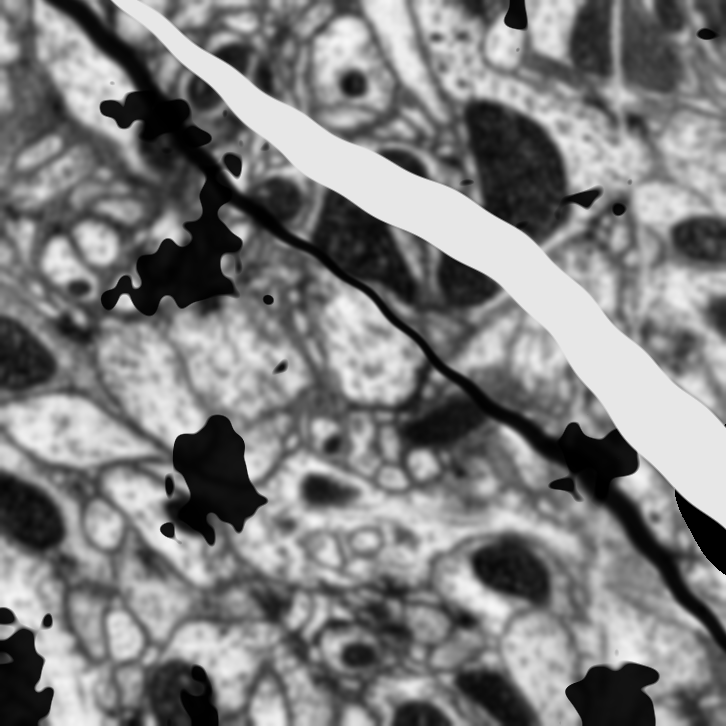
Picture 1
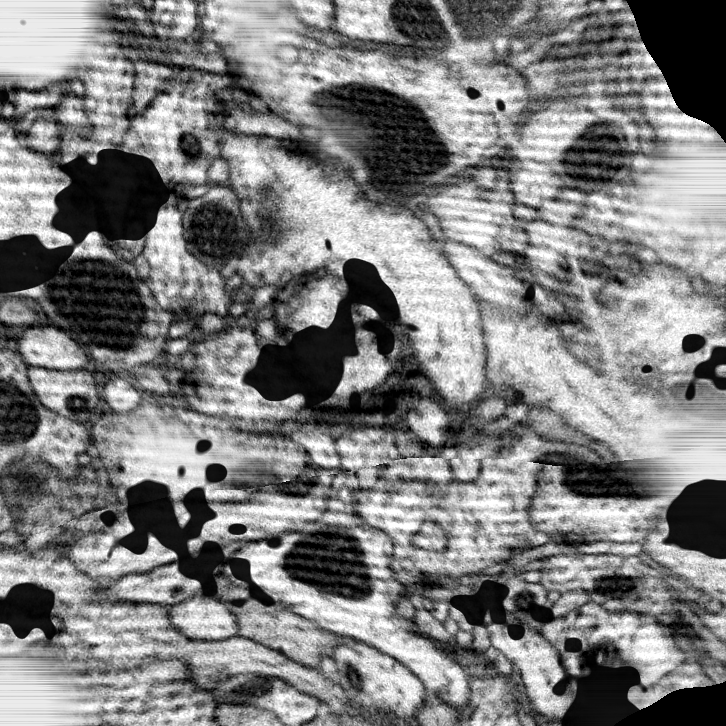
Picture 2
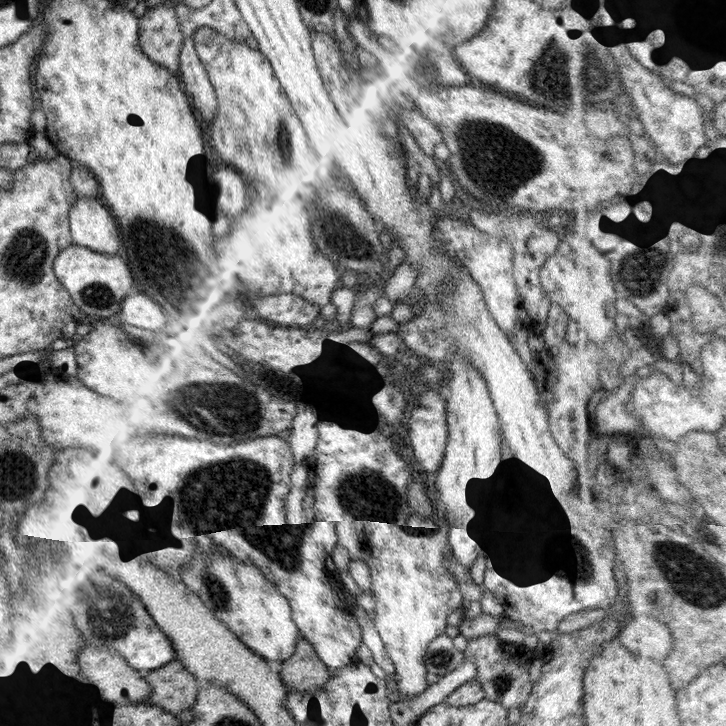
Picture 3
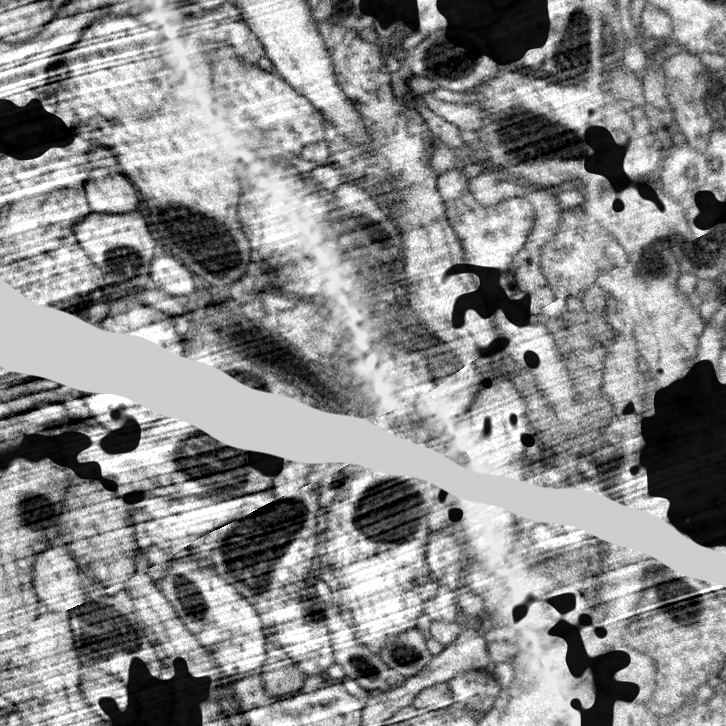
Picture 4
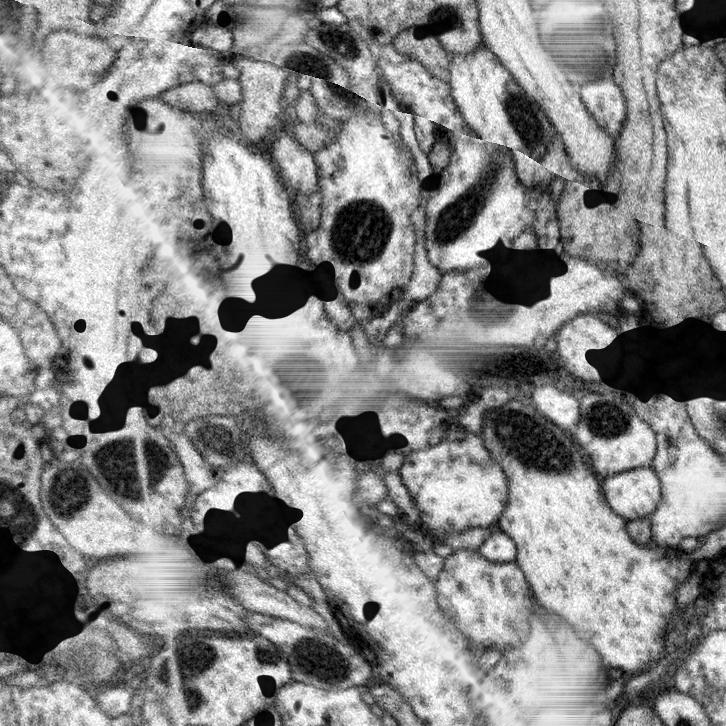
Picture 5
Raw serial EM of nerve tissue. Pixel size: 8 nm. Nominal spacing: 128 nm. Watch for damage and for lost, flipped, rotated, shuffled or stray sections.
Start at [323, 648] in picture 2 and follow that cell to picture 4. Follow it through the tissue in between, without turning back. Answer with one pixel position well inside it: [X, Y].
[98, 527]

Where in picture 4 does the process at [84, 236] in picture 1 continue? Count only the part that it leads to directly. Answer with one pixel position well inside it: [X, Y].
[110, 192]

